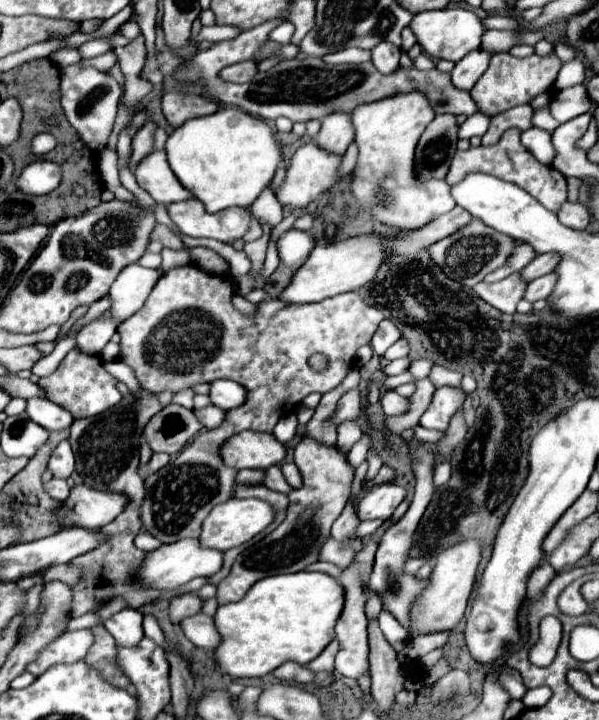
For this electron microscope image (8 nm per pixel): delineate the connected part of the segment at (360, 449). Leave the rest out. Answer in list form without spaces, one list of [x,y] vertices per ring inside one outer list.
[[[364,433],[362,438],[353,445],[352,449],[347,454],[347,459],[354,469],[366,460],[368,451],[372,447],[371,437],[367,433]]]

